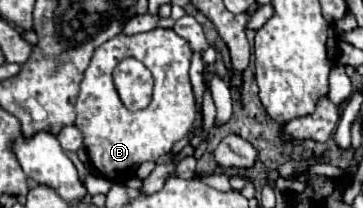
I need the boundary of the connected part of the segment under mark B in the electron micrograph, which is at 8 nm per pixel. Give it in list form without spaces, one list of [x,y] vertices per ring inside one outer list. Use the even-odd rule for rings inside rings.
[[[155,28],[151,32],[135,36],[119,34],[117,38],[111,38],[95,50],[89,68],[85,70],[81,92],[77,96],[75,126],[77,130],[81,130],[89,160],[101,176],[123,184],[135,178],[139,164],[147,160],[155,162],[159,156],[171,152],[177,140],[189,134],[195,120],[195,96],[189,82],[189,60],[189,44],[171,28]],[[125,56],[147,62],[147,68],[153,74],[153,100],[145,110],[131,112],[121,106],[121,100],[113,86],[113,68]]]

